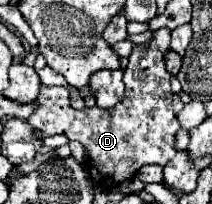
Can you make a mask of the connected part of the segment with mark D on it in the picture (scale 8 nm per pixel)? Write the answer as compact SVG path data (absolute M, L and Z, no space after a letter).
M161 28L155 32L153 40L147 44L133 46L129 54L129 64L125 68L125 98L113 108L103 110L99 106L75 110L69 104L65 88L47 88L41 86L39 108L33 112L33 118L27 122L41 136L65 134L69 140L77 140L87 148L87 168L95 182L105 186L117 186L123 180L135 176L143 164L165 166L175 154L175 136L181 130L177 116L171 108L171 74L165 68L163 54L169 50L171 30Z

